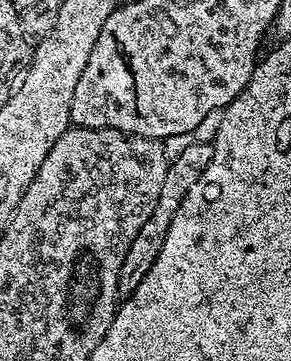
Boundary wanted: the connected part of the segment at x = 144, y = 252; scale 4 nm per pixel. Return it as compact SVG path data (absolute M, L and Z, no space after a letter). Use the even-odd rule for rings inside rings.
M212 143L192 144L177 154L169 165L167 175L163 180L162 191L159 200L156 202L155 210L147 220L147 224L139 230L139 235L135 236L131 248L124 256L123 267L120 268L119 284L117 285L117 295L120 299L129 298L134 294L135 288L143 280L143 276L155 262L159 254L159 249L163 246L163 240L166 239L167 229L170 227L171 220L174 219L175 212L182 206L183 198L191 190L195 180L202 175L203 169L211 162L214 156Z

